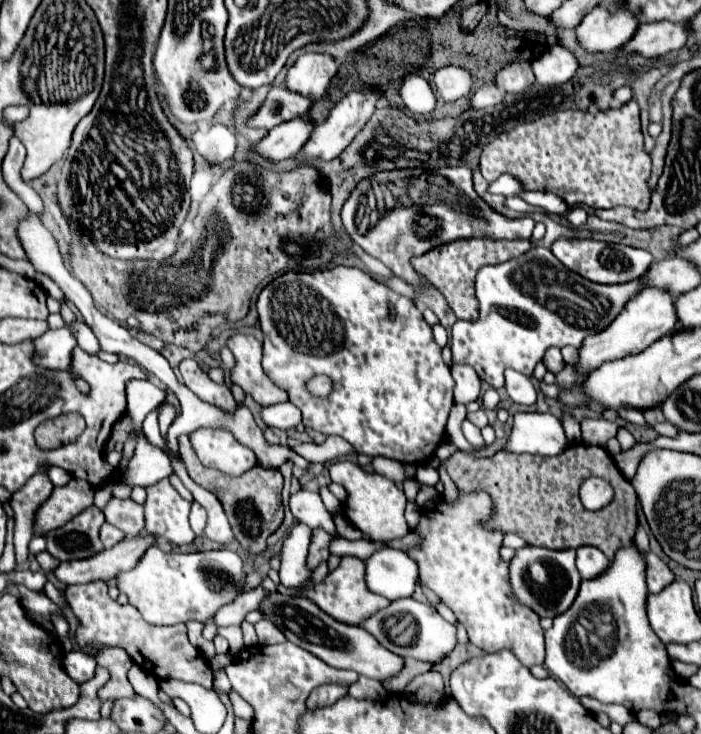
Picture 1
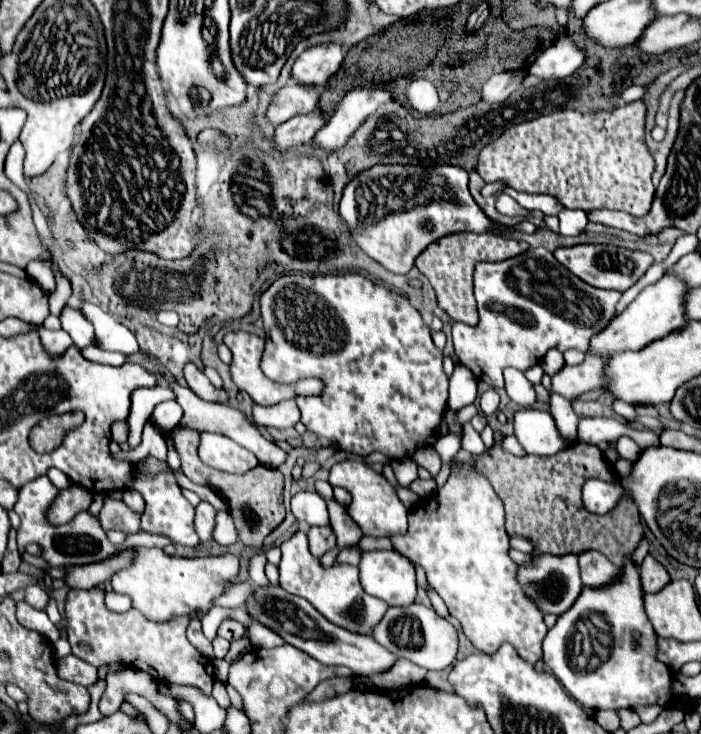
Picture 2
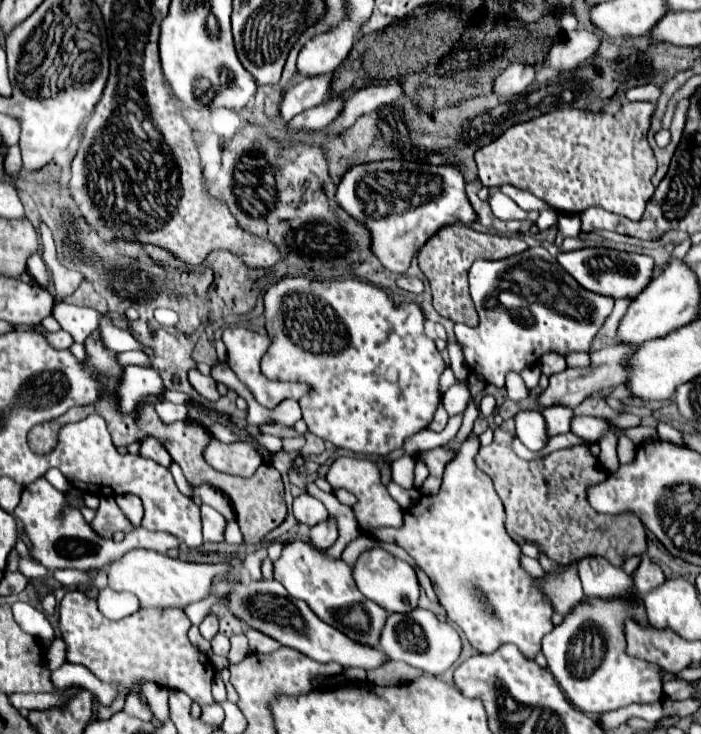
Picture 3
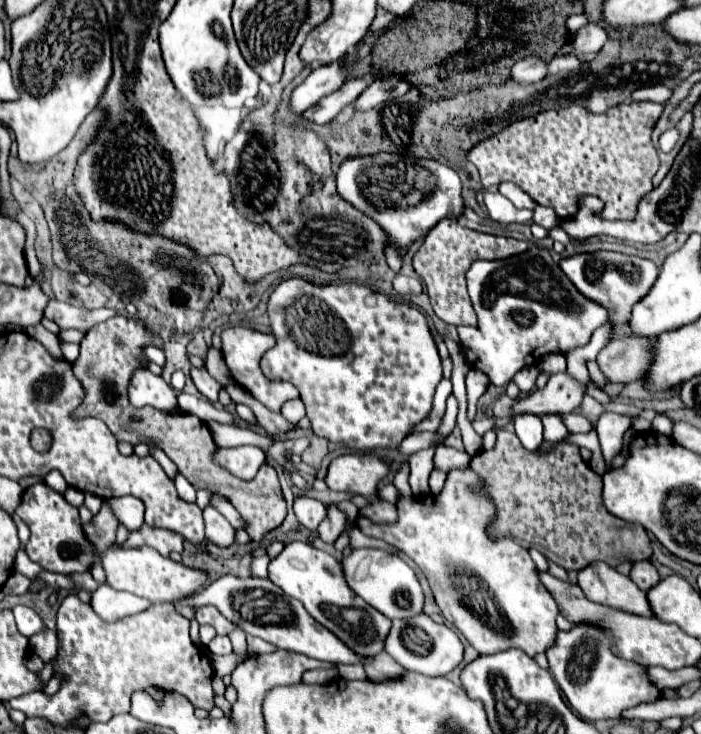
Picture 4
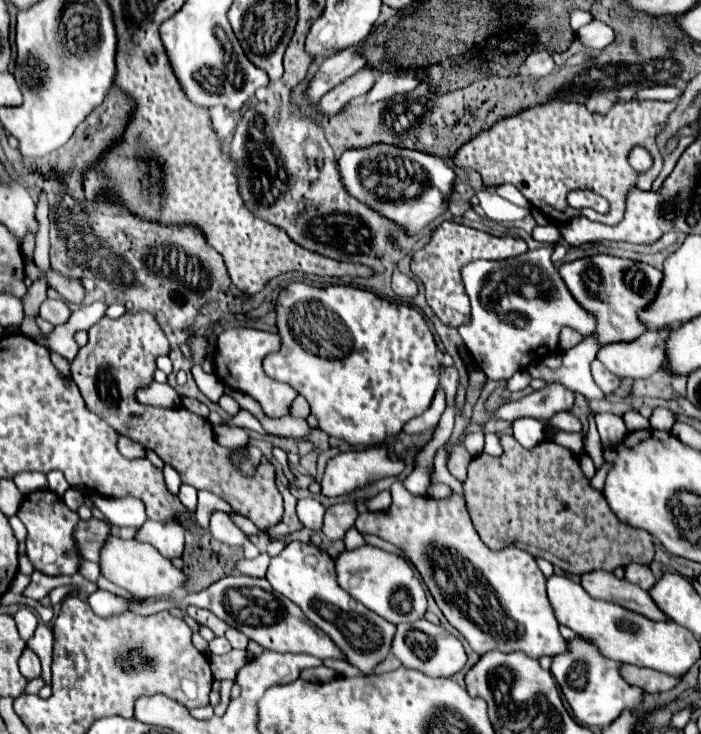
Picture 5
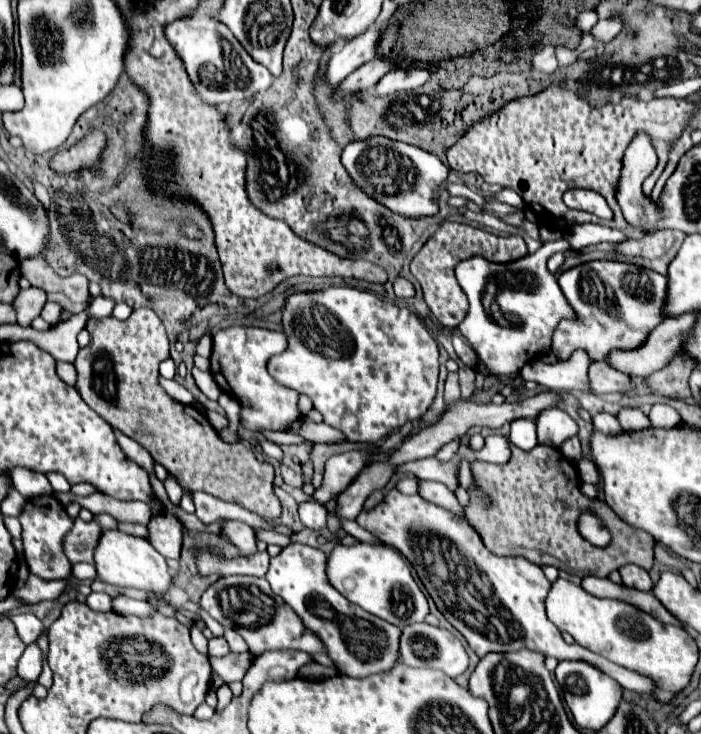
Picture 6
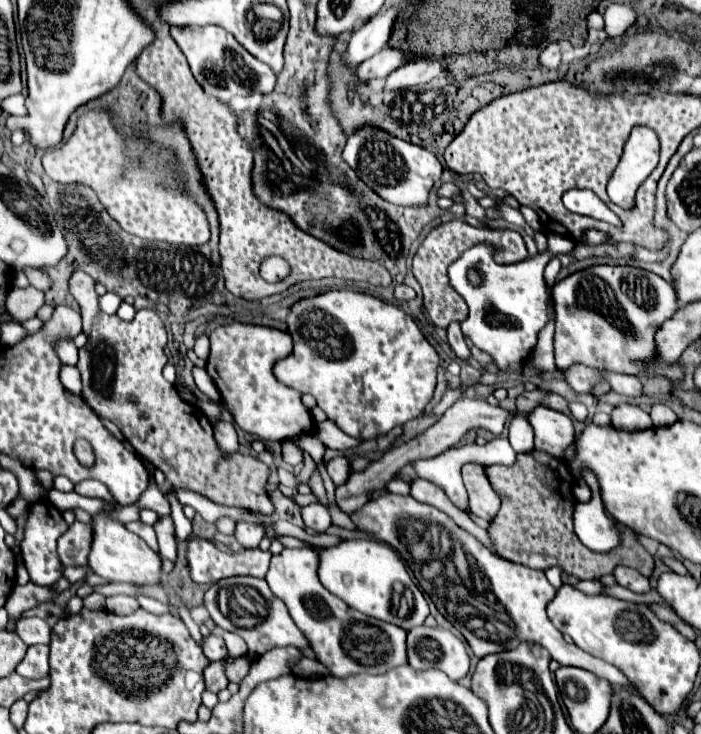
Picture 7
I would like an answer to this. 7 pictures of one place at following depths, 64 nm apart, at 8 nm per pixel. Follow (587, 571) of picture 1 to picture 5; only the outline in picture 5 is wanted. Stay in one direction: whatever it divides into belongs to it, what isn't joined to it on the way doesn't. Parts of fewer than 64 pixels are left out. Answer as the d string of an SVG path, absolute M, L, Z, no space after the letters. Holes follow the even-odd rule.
M592 570L582 576L582 588L596 600L606 600L612 604L620 604L622 608L636 610L638 614L650 620L668 620L652 602L650 594L640 586L628 582L626 578L618 580L614 572Z

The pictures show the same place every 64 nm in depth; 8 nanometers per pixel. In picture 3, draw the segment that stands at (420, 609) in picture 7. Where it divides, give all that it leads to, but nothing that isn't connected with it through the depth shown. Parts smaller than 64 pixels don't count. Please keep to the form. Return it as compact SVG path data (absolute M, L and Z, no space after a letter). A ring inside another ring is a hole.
M374 548L360 554L354 566L354 580L364 596L368 596L370 600L376 600L388 612L410 612L412 608L418 606L420 586L418 586L414 568L408 562L392 556L384 548Z

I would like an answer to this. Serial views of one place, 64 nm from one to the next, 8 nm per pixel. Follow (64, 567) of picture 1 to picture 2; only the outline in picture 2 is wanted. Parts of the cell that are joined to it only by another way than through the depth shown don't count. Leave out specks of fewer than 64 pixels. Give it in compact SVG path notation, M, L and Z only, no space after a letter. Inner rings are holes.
M124 548L122 552L116 552L116 556L108 556L106 560L84 564L84 566L68 566L64 568L64 582L70 588L92 588L98 584L108 582L116 570L126 568L134 562L136 548Z

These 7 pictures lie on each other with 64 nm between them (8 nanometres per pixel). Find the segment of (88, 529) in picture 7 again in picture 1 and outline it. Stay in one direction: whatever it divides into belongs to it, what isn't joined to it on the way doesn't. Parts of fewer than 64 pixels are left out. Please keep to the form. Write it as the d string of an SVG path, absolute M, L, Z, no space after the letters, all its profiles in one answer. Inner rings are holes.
M112 498L104 508L106 522L120 528L126 536L138 536L144 532L144 506L132 498Z

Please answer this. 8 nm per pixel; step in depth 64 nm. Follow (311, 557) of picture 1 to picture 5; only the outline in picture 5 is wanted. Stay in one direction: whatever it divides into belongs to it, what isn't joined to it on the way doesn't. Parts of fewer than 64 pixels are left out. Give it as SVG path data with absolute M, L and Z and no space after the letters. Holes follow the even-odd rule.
M352 502L334 504L334 506L326 508L322 534L328 540L342 540L344 534L354 526L356 516L358 516L358 512L356 512L356 506Z

